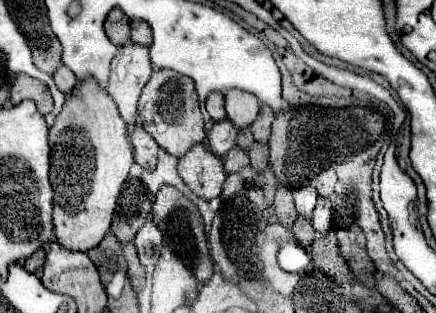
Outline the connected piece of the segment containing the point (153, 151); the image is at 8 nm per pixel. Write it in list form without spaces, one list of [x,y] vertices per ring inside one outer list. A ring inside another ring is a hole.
[[[136,122],[130,130],[132,134],[132,146],[134,146],[134,160],[142,168],[154,168],[156,166],[156,154],[158,154],[158,144],[154,138],[142,128],[140,122]]]

